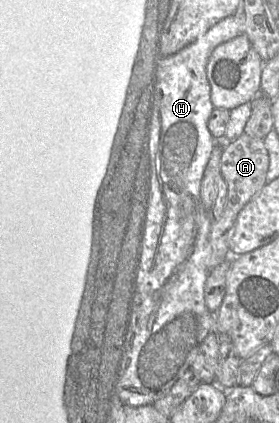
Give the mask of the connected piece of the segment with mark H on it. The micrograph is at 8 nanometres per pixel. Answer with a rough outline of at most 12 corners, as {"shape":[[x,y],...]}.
{"shape":[[206,65],[157,66],[149,200],[117,395],[153,405],[216,331]]}

